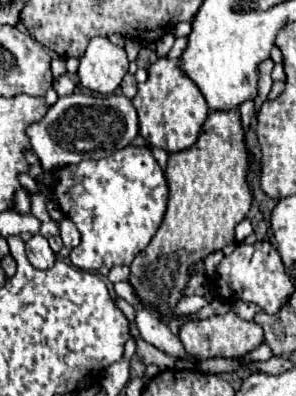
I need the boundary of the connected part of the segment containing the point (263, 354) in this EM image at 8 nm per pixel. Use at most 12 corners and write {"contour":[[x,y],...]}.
{"contour":[[261,344],[249,352],[245,360],[269,360],[273,350],[269,344]]}

